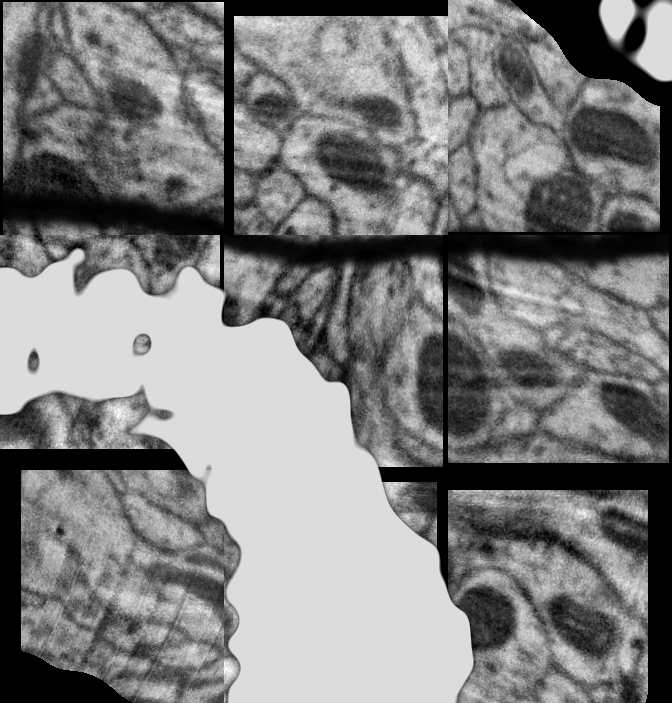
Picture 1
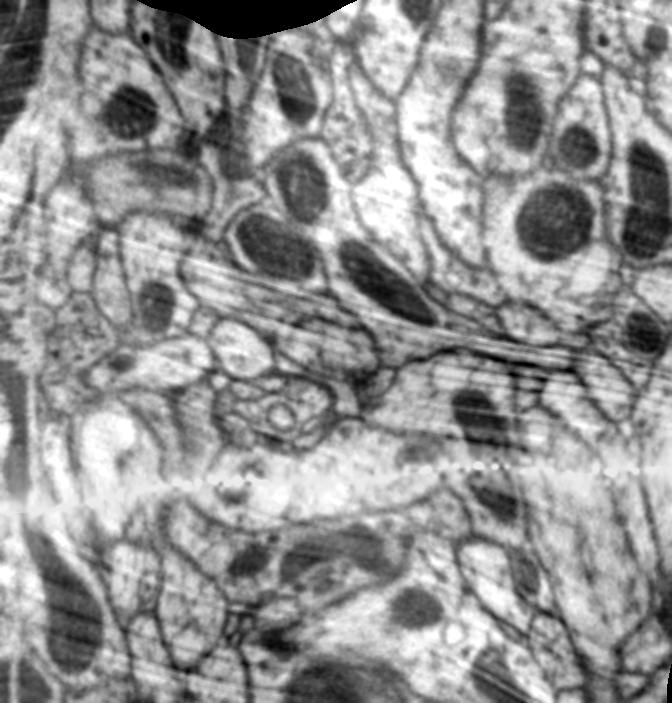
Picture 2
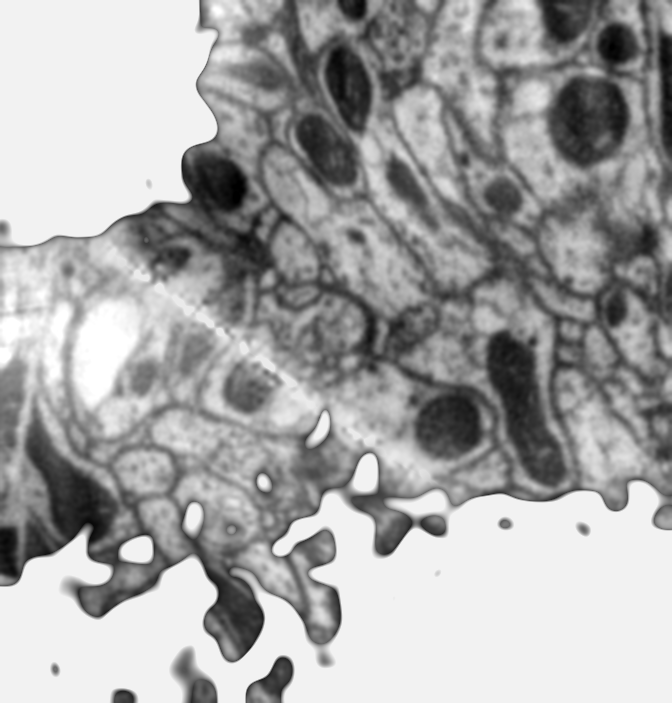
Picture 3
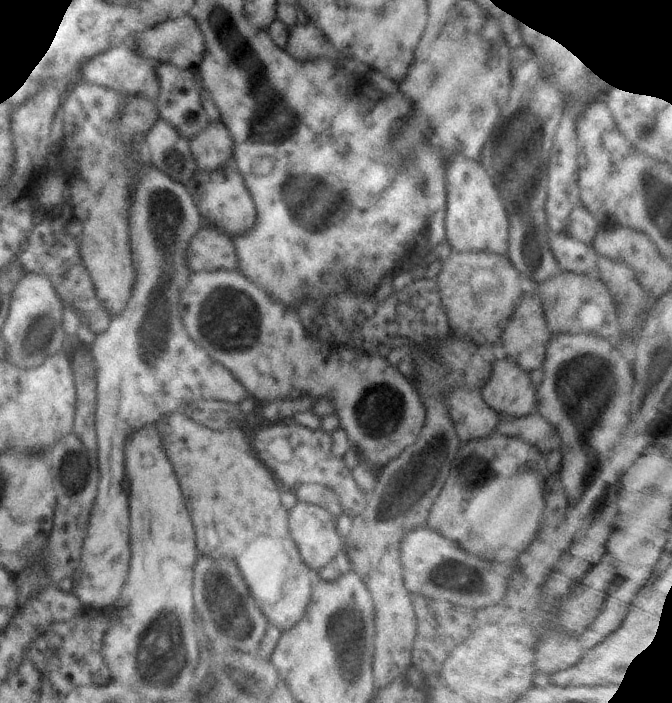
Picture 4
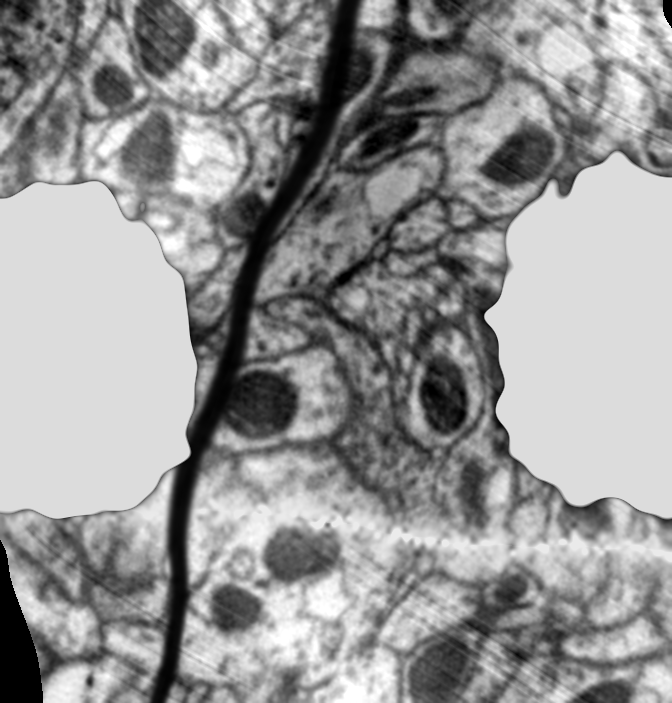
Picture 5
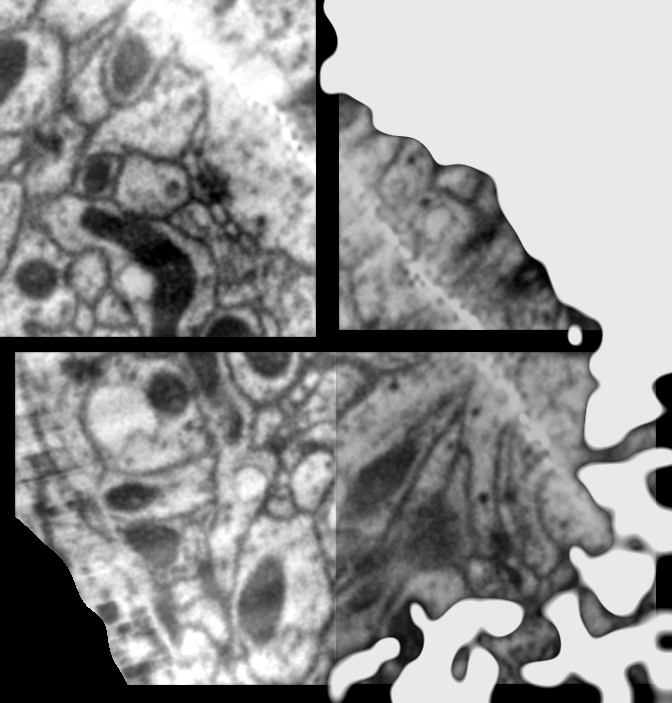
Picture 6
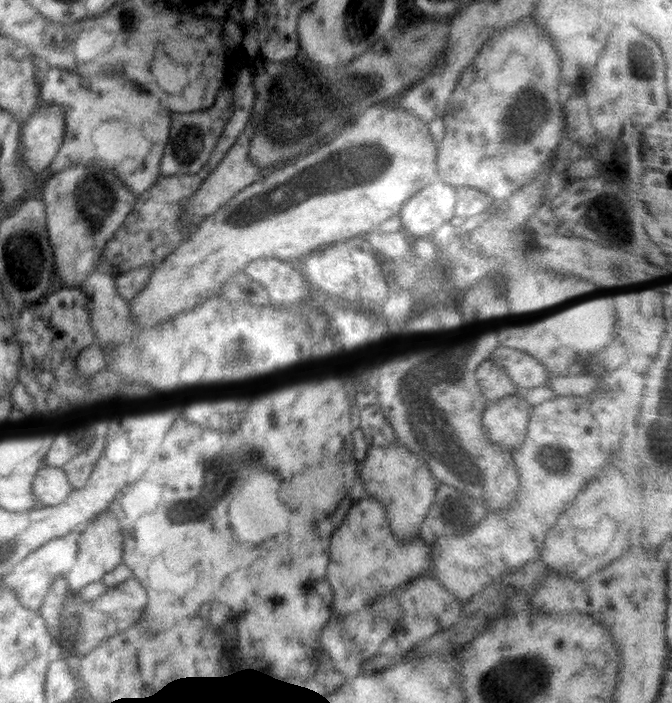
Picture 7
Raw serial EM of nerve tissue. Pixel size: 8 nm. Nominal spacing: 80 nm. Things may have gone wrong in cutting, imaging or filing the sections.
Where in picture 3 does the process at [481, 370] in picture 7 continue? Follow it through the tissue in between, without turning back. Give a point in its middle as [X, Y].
[147, 472]

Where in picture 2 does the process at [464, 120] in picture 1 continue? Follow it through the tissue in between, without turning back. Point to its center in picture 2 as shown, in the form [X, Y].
[410, 328]

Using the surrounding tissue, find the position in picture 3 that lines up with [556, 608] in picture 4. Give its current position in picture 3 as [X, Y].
[14, 270]

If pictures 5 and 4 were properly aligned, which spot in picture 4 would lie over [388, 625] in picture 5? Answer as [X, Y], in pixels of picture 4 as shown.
[449, 175]

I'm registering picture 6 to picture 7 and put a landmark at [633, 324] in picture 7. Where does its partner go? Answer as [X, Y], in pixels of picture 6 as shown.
[67, 434]

